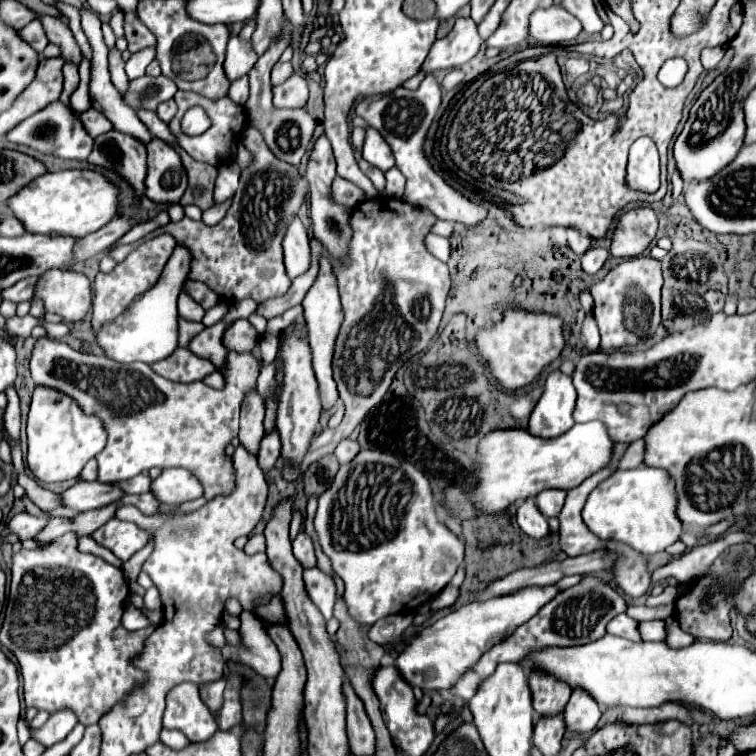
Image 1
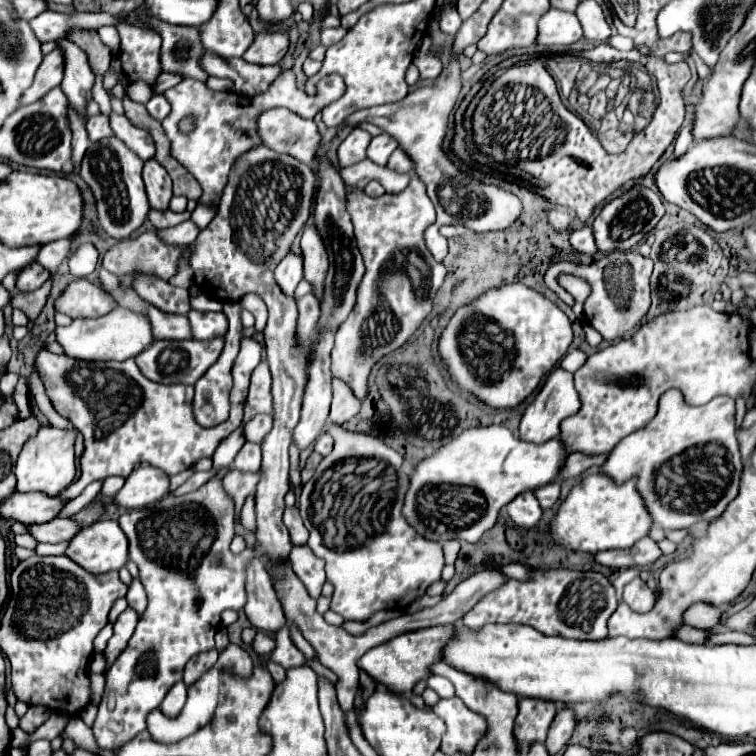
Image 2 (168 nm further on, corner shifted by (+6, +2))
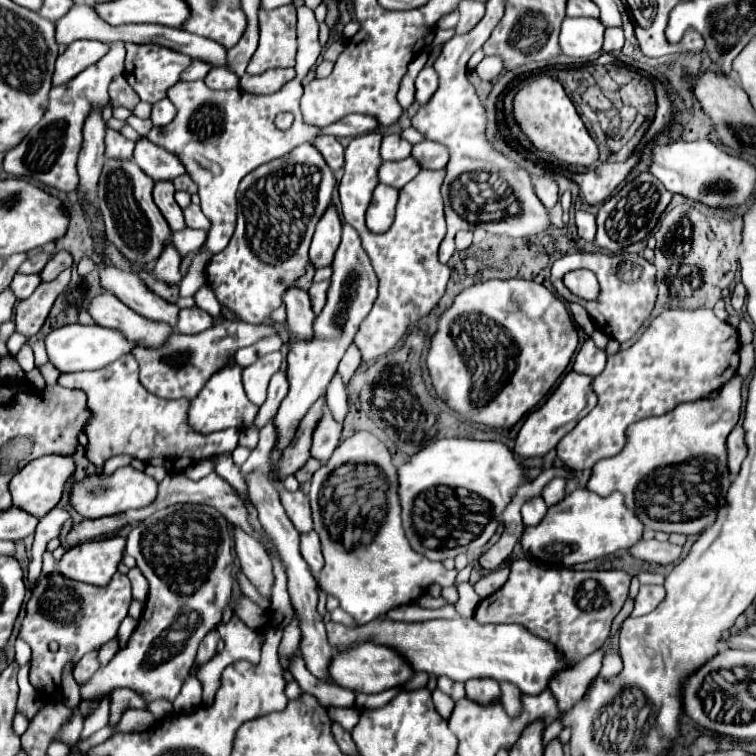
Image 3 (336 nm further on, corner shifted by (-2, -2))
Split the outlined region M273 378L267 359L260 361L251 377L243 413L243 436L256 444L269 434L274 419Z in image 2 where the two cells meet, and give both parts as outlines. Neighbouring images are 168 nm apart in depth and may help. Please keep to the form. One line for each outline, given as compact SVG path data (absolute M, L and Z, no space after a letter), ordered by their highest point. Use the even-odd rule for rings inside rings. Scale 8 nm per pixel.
M267 359L260 361L251 377L249 393L243 413L243 424L260 414L270 415L274 419L274 402L272 394L273 378Z
M257 415L243 426L243 436L247 442L260 444L269 434L272 423L273 418L270 415Z

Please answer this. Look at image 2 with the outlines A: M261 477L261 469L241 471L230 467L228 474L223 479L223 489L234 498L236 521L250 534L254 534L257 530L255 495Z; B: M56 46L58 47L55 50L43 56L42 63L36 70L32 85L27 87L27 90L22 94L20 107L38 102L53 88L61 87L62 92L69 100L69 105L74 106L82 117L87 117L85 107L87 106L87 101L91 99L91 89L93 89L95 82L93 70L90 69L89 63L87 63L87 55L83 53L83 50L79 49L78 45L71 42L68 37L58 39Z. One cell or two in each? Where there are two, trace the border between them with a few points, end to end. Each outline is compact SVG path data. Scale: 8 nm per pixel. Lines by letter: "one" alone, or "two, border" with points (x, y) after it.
A: two, border (254, 497), (250, 495), (243, 502), (238, 521)
B: two, border (58, 47), (63, 57), (61, 86)

